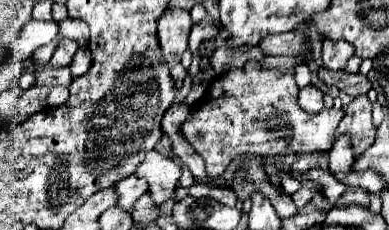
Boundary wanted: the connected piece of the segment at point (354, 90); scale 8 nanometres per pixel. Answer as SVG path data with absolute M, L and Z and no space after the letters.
M319 68L319 80L323 80L325 84L333 84L339 90L345 90L349 96L359 96L359 94L367 94L371 90L369 80L363 74L347 74L343 70L339 72L331 72L327 68Z

